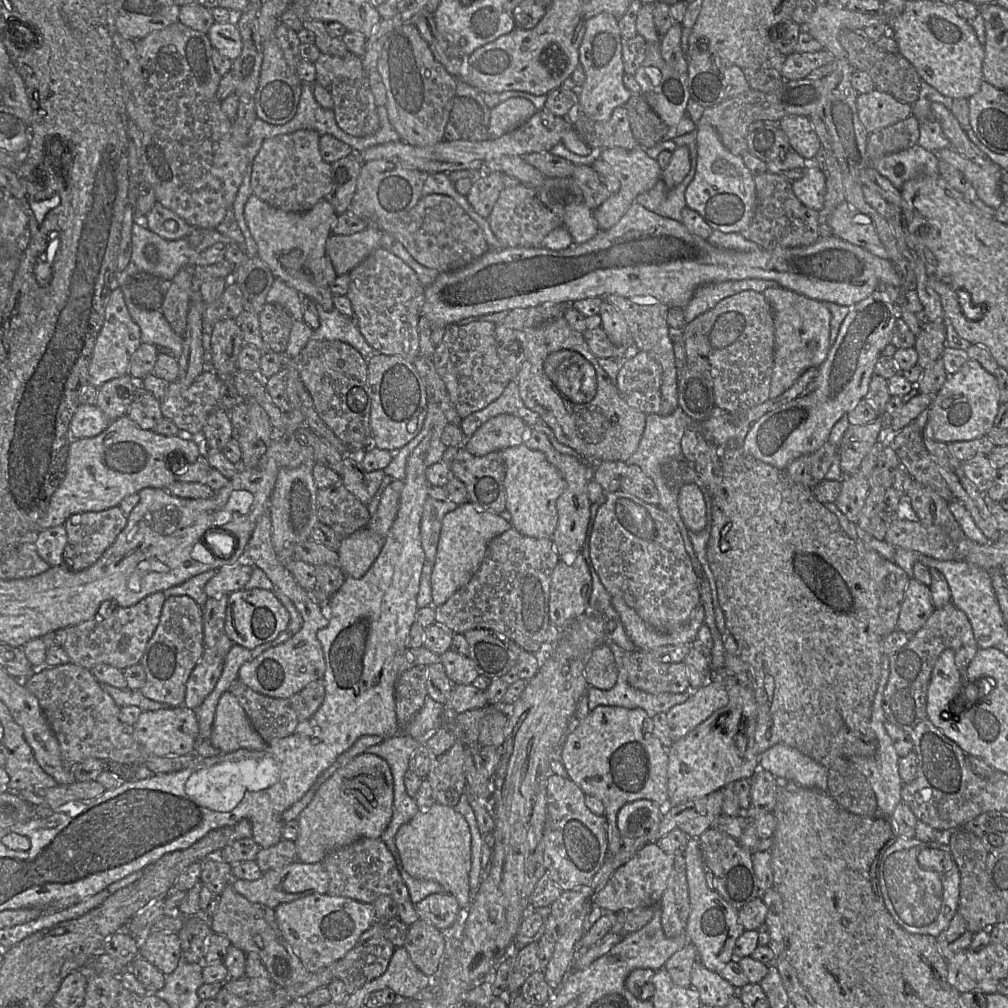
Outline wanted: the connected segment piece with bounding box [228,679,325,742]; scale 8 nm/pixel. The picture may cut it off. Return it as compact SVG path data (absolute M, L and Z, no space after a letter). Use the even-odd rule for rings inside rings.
M238 679L232 683L228 691L238 699L252 726L266 742L293 734L301 722L315 714L325 697L325 685L322 679L310 683L289 698L274 698L260 694Z

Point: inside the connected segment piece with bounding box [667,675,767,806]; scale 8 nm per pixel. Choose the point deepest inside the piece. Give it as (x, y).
(715, 754)

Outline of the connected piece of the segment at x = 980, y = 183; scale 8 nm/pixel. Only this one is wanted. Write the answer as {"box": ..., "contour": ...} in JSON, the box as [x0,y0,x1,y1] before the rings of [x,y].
{"box":[934,148,1004,208],"contour":[[[945,148],[934,152],[939,160],[945,161],[970,181],[978,197],[988,206],[998,208],[1004,204],[1000,189],[1001,177],[1004,171],[995,163],[981,166],[964,157],[953,148]]]}

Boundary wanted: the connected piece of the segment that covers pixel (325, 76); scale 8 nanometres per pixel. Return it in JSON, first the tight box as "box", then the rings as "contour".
{"box":[313,53,379,137],"contour":[[[321,53],[313,64],[316,69],[316,82],[332,97],[338,126],[355,137],[374,134],[379,129],[377,106],[361,58],[354,54],[338,57]]]}

